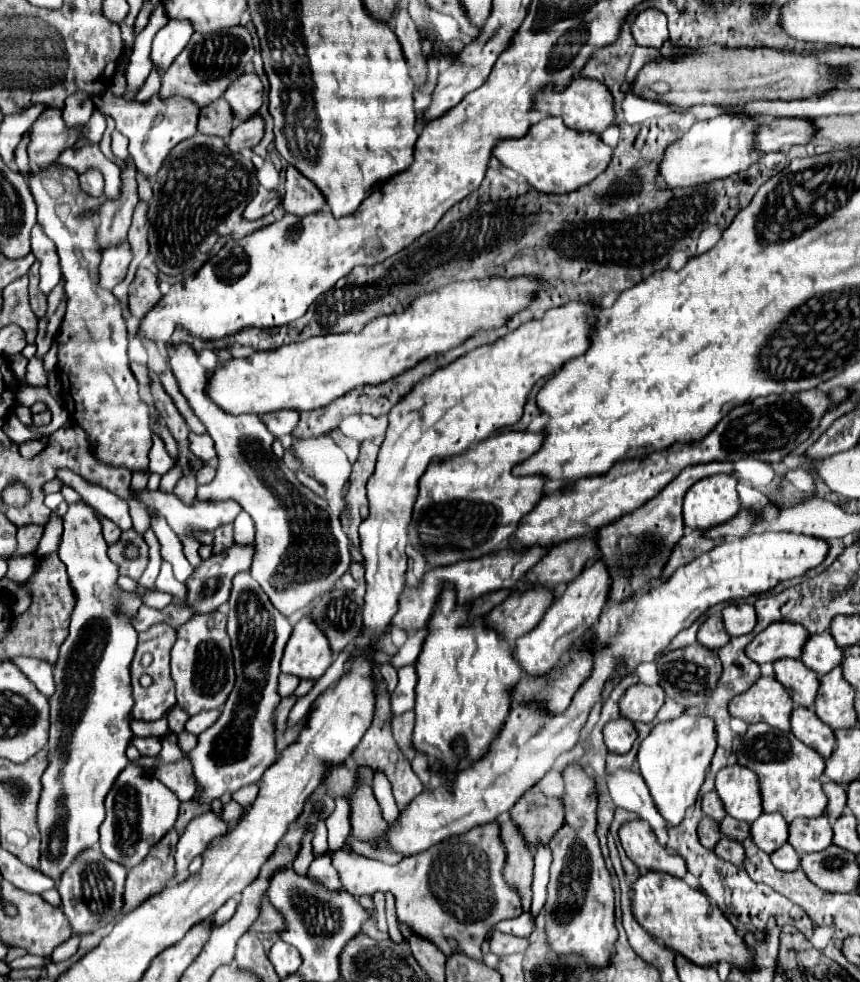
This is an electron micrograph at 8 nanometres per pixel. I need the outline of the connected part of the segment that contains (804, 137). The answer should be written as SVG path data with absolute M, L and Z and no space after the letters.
M768 119L762 123L756 135L756 149L762 153L778 151L786 145L806 145L814 139L814 125L806 119Z

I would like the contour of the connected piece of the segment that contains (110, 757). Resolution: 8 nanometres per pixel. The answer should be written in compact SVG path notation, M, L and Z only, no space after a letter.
M70 503L64 515L64 533L58 547L60 561L68 567L70 583L76 591L76 609L72 613L70 635L60 647L60 657L54 669L56 693L50 699L50 741L48 755L50 767L42 775L42 799L38 803L38 827L42 833L40 873L58 881L74 859L98 841L98 829L104 821L104 797L108 795L114 779L128 765L126 747L130 745L130 661L134 657L138 633L130 627L130 617L138 611L142 601L136 593L122 593L116 589L118 569L106 555L108 545L102 537L100 517L86 503Z

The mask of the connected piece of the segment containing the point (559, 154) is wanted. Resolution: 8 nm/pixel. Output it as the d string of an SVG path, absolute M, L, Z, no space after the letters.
M546 117L534 125L522 139L504 139L500 141L492 155L508 169L514 169L518 175L544 193L570 193L584 183L596 179L612 159L612 147L608 147L592 131L574 131L568 129L560 117Z

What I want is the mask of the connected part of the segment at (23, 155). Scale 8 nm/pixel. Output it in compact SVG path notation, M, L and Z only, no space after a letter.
M28 133L24 134L22 141L19 143L16 151L15 151L15 161L18 166L18 169L23 174L23 176L27 176L31 172L31 167L29 165L29 159L27 154L27 146L29 143Z

